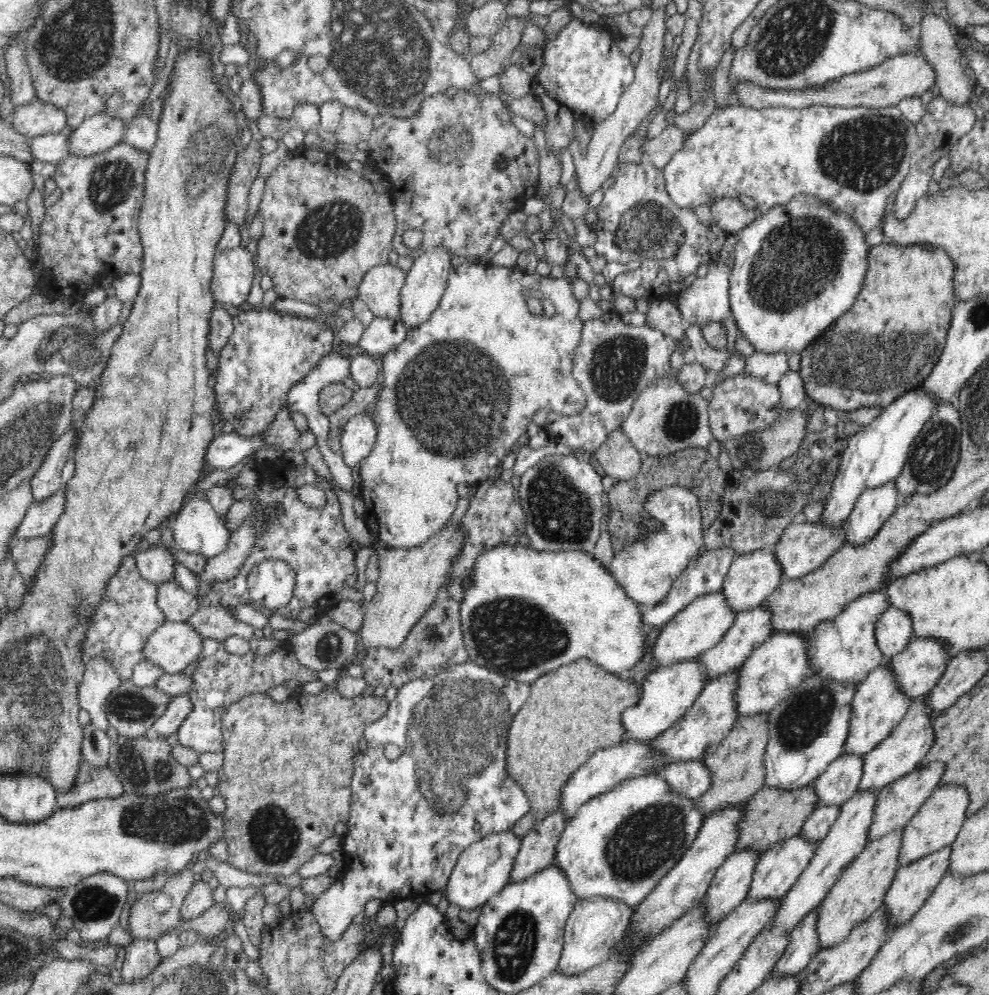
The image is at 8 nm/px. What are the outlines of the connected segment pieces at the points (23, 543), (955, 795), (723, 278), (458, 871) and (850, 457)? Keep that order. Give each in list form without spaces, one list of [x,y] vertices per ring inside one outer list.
[[[46,536],[19,539],[11,543],[12,559],[25,582],[30,582],[32,574],[38,572],[46,552],[50,550],[50,543],[50,538]]]
[[[940,785],[933,790],[930,798],[923,802],[918,812],[908,821],[903,829],[901,846],[898,853],[899,866],[906,866],[919,858],[928,856],[937,850],[951,846],[962,830],[967,819],[966,809],[969,797],[964,786]]]
[[[714,260],[704,277],[697,277],[685,288],[676,304],[685,324],[702,326],[731,315],[729,270],[724,260]]]
[[[512,832],[490,834],[486,838],[467,846],[458,857],[450,878],[445,886],[445,898],[460,908],[472,910],[482,906],[487,900],[497,895],[508,883],[515,856],[519,851],[521,838]]]
[[[921,386],[915,387],[906,394],[898,396],[867,426],[861,427],[851,436],[847,448],[841,454],[837,473],[832,481],[832,492],[828,494],[826,506],[822,510],[822,525],[838,528],[847,522],[854,505],[867,489],[884,486],[892,482],[902,472],[907,461],[910,447],[918,436],[919,430],[934,414],[937,402],[929,394],[922,391]]]

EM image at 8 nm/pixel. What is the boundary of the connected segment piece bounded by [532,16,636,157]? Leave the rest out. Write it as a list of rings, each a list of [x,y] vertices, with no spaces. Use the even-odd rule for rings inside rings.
[[[572,17],[564,27],[560,29],[554,40],[548,40],[543,46],[544,65],[533,77],[532,93],[536,100],[542,103],[546,113],[546,126],[541,126],[546,135],[547,145],[555,147],[559,157],[559,150],[569,146],[570,139],[574,135],[574,125],[582,121],[592,134],[596,125],[602,124],[606,118],[610,118],[618,108],[620,96],[626,92],[626,88],[633,84],[636,78],[635,66],[630,63],[629,57],[624,57],[616,46],[611,46],[608,34],[602,28],[596,28],[591,24]]]

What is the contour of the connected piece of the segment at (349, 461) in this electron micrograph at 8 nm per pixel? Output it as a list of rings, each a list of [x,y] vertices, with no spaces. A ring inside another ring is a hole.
[[[371,414],[353,416],[344,426],[341,434],[341,456],[343,461],[352,469],[360,465],[370,454],[375,443],[375,425]]]

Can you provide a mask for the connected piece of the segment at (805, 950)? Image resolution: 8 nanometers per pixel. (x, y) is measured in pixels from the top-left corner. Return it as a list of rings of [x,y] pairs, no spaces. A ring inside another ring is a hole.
[[[818,907],[810,910],[810,913],[806,914],[789,934],[788,946],[768,977],[797,975],[808,966],[811,958],[819,951],[815,932],[817,910]]]

